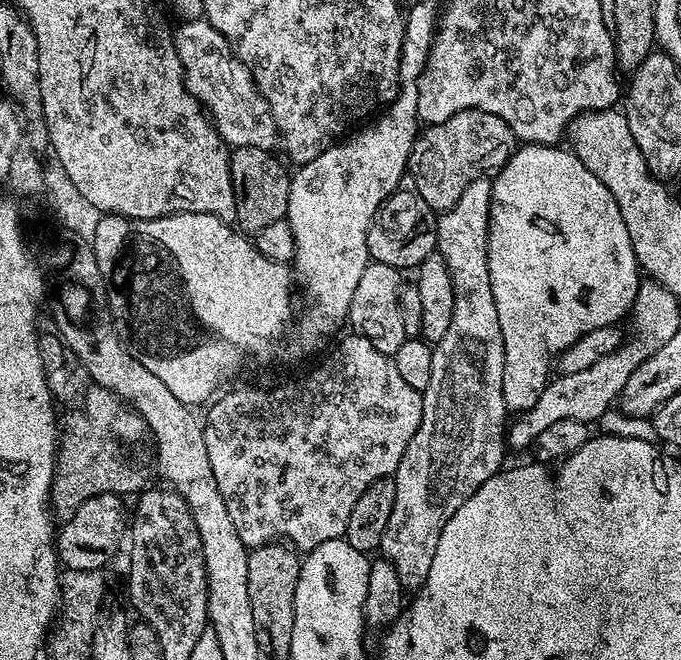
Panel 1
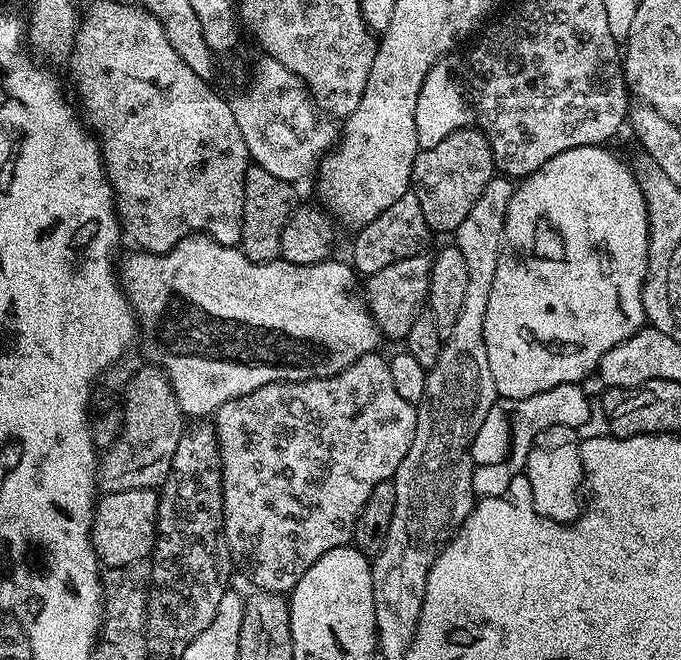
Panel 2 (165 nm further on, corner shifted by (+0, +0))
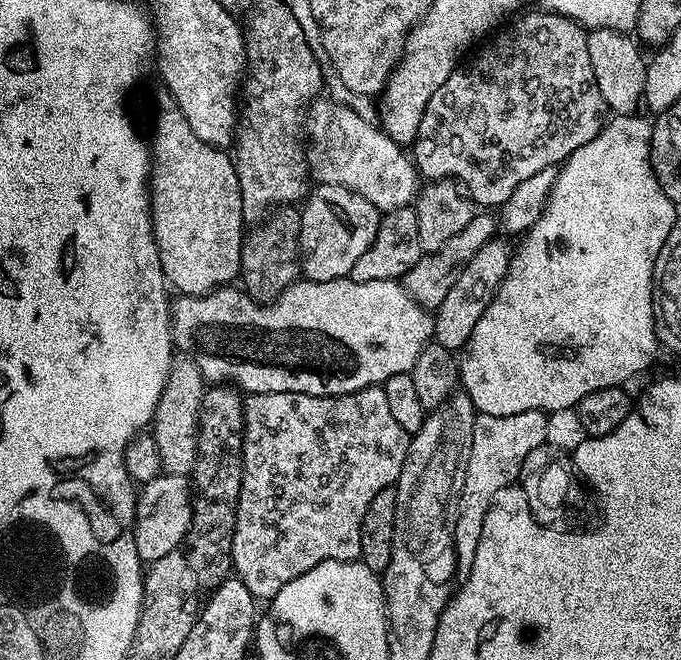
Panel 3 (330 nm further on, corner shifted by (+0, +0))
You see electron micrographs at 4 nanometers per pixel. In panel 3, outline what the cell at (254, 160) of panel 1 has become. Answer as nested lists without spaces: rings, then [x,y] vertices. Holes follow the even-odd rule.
[[[280,206],[264,217],[259,224],[249,227],[244,234],[244,245],[240,251],[240,275],[243,291],[253,300],[271,302],[295,284],[300,270],[300,208]]]

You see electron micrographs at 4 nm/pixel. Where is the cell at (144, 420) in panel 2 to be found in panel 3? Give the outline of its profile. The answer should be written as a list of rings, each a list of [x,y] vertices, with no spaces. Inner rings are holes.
[[[182,351],[172,357],[166,386],[158,398],[158,406],[152,415],[150,431],[160,455],[161,469],[167,474],[188,476],[196,461],[196,423],[202,406],[206,381],[198,370],[196,361]]]

